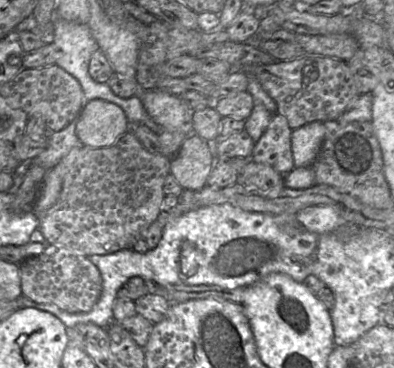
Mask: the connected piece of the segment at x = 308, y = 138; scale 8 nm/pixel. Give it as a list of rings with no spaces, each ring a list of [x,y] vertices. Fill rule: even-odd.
[[[310,122],[292,130],[291,151],[294,166],[310,167],[317,157],[326,134],[324,122]]]

